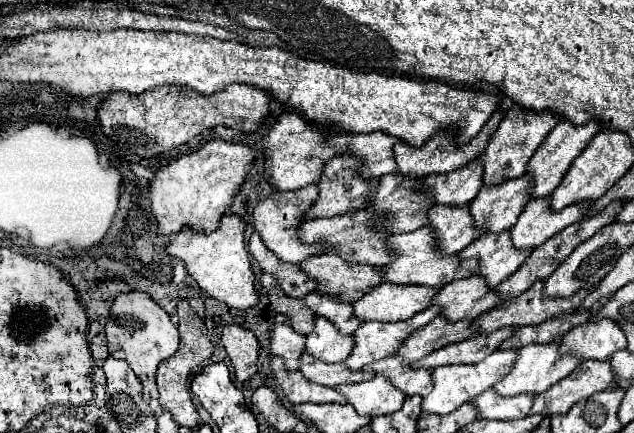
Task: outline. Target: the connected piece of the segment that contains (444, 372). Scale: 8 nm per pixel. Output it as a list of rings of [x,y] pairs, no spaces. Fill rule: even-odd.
[[[494,351],[492,355],[488,355],[484,361],[474,363],[474,365],[444,365],[432,371],[432,391],[422,399],[422,411],[424,413],[436,413],[436,415],[448,415],[452,411],[456,411],[460,405],[464,405],[466,401],[472,401],[476,395],[484,393],[486,389],[492,389],[494,383],[508,373],[510,365],[514,363],[514,353],[516,351]]]

